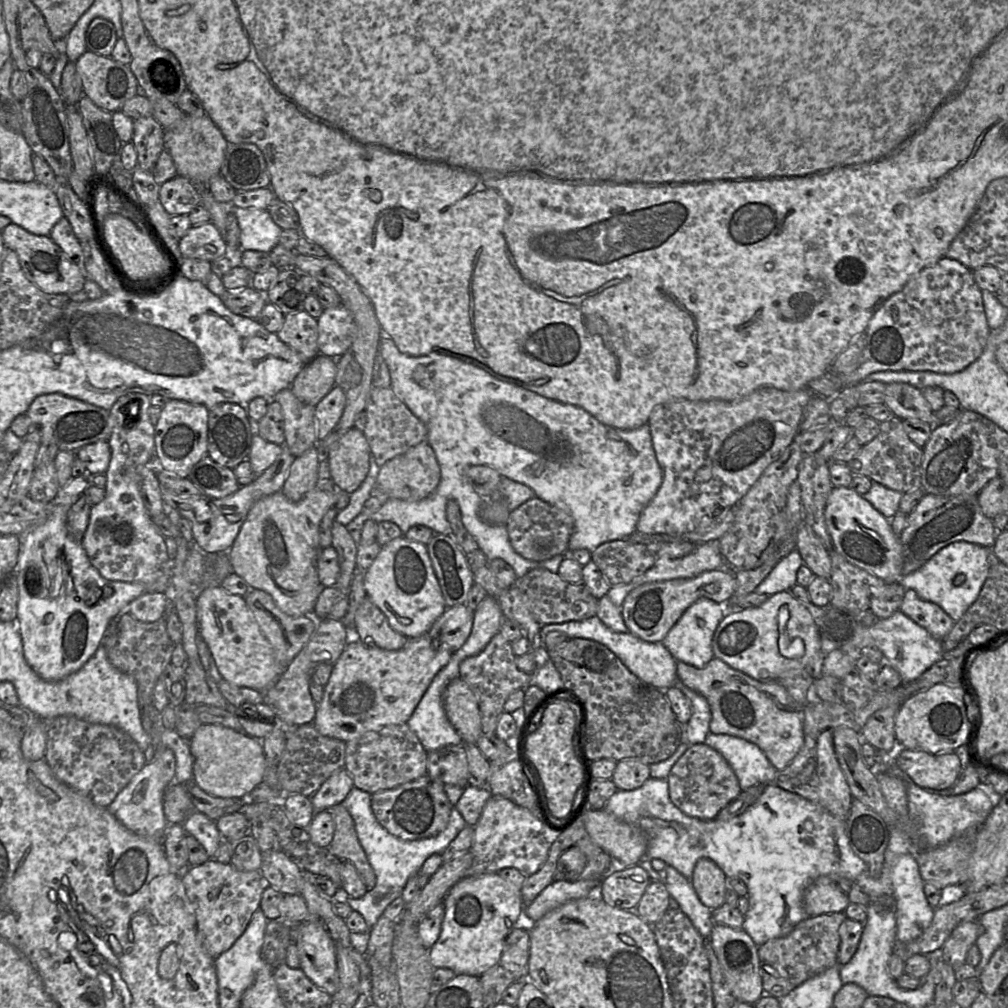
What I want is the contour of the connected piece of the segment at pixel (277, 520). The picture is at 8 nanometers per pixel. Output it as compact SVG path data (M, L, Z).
M317 487L298 502L290 501L282 491L258 500L249 510L245 522L228 550L233 572L242 577L252 589L270 594L277 607L292 617L312 615L317 599L324 586L318 576L318 561L322 547L319 542L319 530L324 514L339 498L339 493L328 493Z

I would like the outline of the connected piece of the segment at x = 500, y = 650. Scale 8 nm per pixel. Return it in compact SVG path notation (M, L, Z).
M498 632L477 655L461 662L459 673L474 693L481 713L482 734L496 734L498 720L504 712L504 704L508 697L518 689L526 689L533 684L533 675L520 671L515 663L516 655L512 645Z

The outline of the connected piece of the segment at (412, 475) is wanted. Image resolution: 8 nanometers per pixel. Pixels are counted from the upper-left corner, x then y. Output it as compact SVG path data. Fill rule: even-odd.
M427 441L410 448L386 462L379 471L373 496L381 500L396 498L405 501L419 501L431 495L441 479L441 471L436 455Z

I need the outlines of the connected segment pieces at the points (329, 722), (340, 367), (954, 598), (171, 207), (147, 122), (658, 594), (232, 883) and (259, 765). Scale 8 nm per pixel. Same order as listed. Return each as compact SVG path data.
M428 633L408 639L407 644L399 650L385 650L368 646L360 640L350 641L333 665L312 724L321 735L347 743L385 726L407 723L433 678L450 662L452 654L448 650L434 650Z
M297 253L295 269L334 289L341 298L342 304L353 315L356 324L356 336L351 347L336 360L335 385L345 392L346 406L337 427L324 440L317 443L325 458L327 449L347 430L354 427L357 415L366 409L367 398L372 388L374 362L384 334L370 299L357 281L336 260L328 256L313 257Z
M958 541L940 549L918 570L903 576L900 584L905 589L915 590L920 598L939 605L956 622L978 598L989 568L986 547Z
M177 174L160 185L159 201L170 215L189 214L201 204L200 188L189 178Z
M151 115L134 119L133 130L131 142L137 151L138 166L152 172L159 155L164 150L165 129Z
M727 570L705 571L693 578L677 578L640 585L629 592L621 607L629 633L647 642L662 642L684 612L700 598L726 604L736 590L735 575Z
M215 859L187 867L181 873L181 881L195 913L198 935L213 958L227 951L244 933L252 915L260 907L261 895L267 887L260 870L241 872L231 863L222 864Z
M201 725L189 741L194 760L193 781L218 798L241 798L263 782L266 758L262 743L243 732L223 726Z

